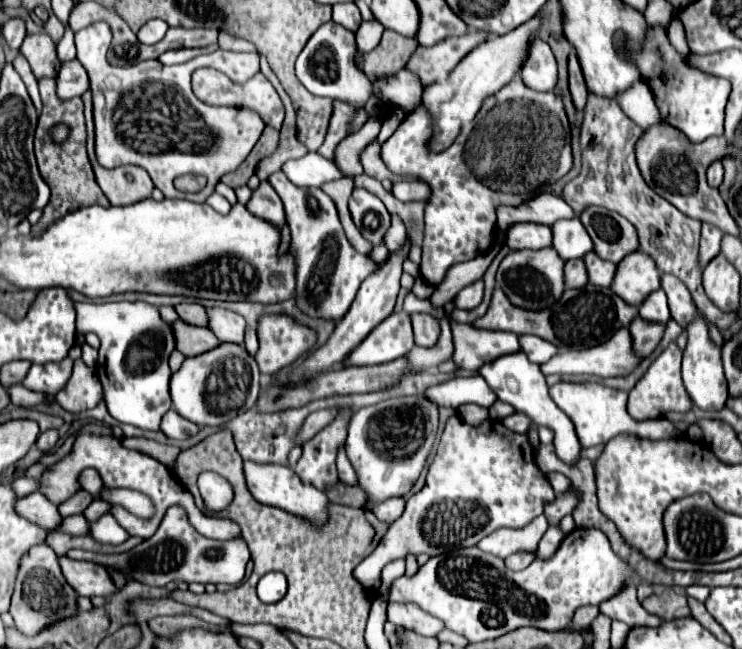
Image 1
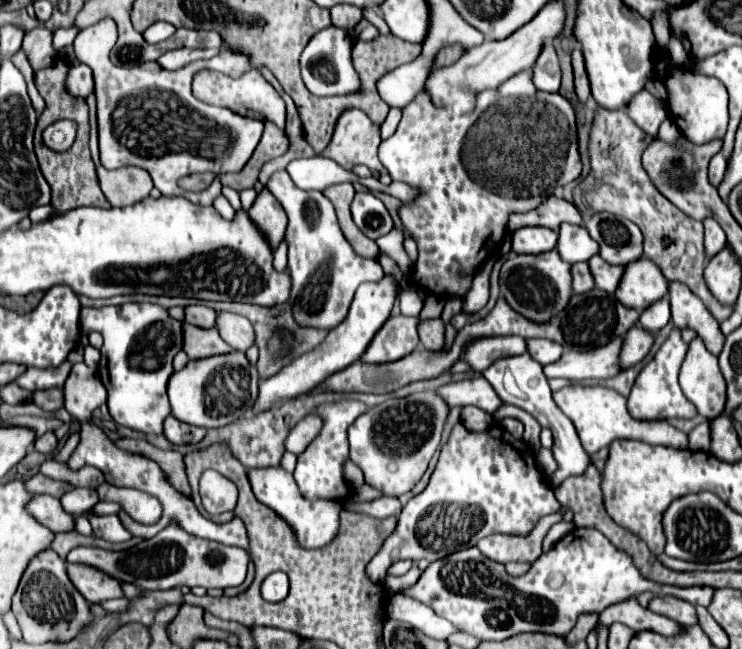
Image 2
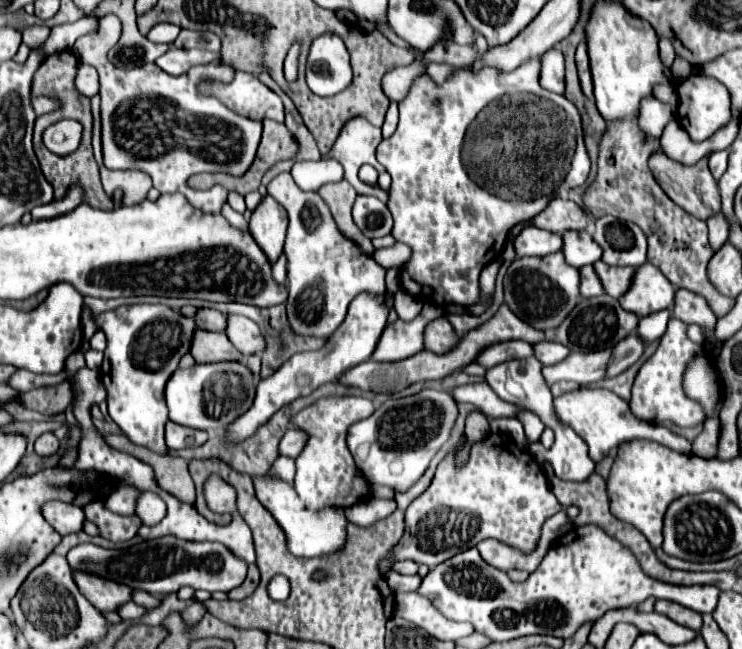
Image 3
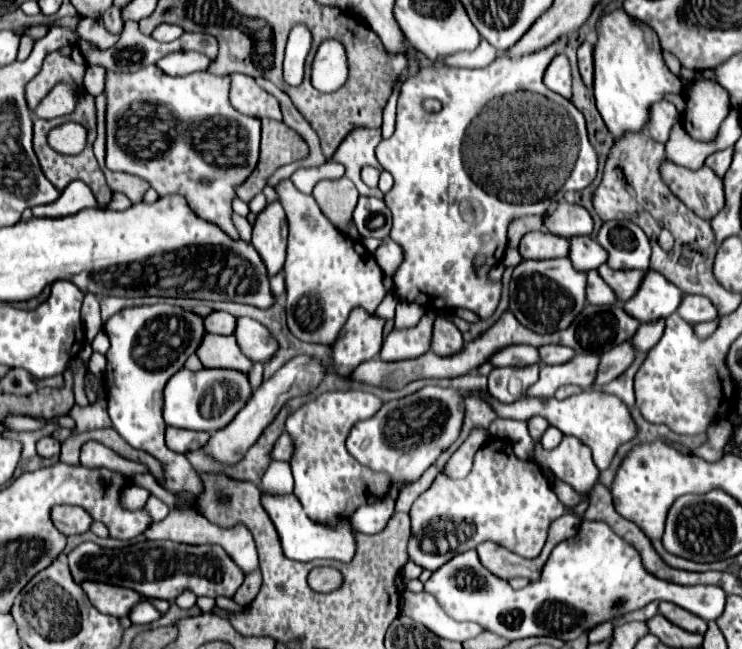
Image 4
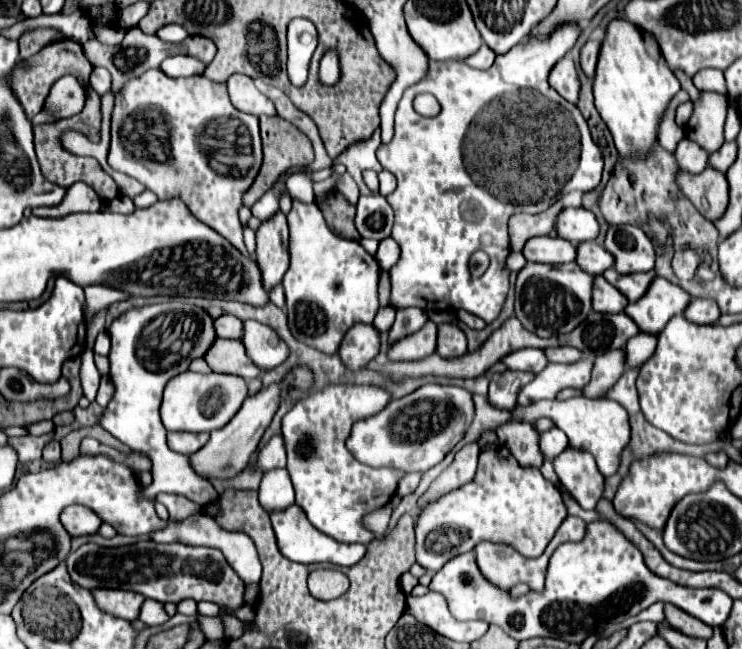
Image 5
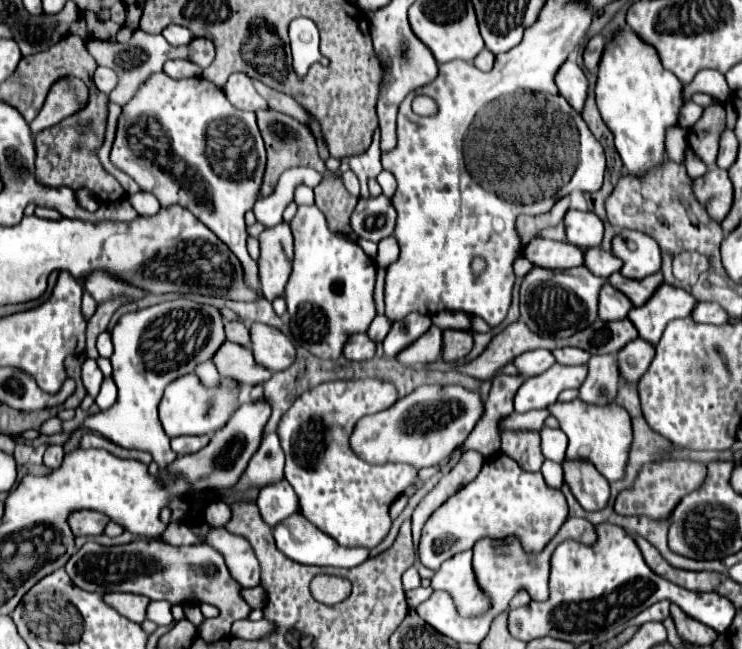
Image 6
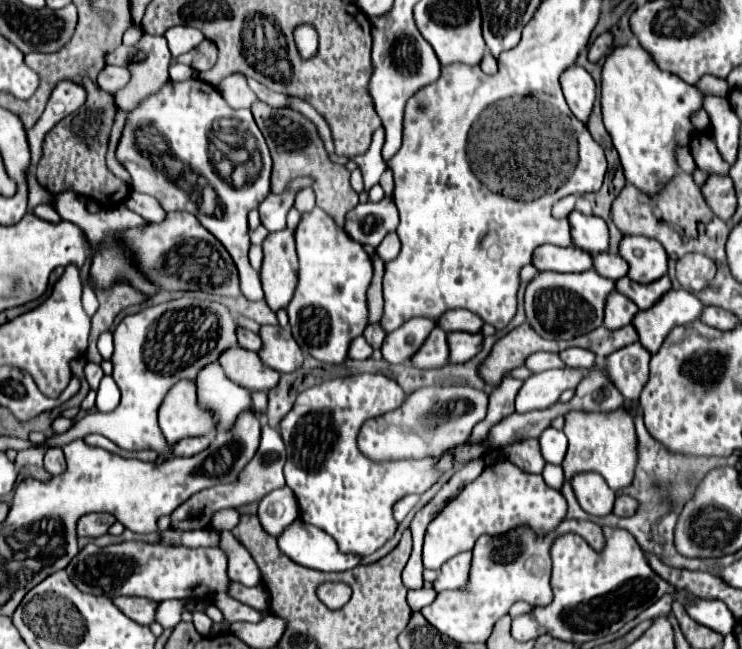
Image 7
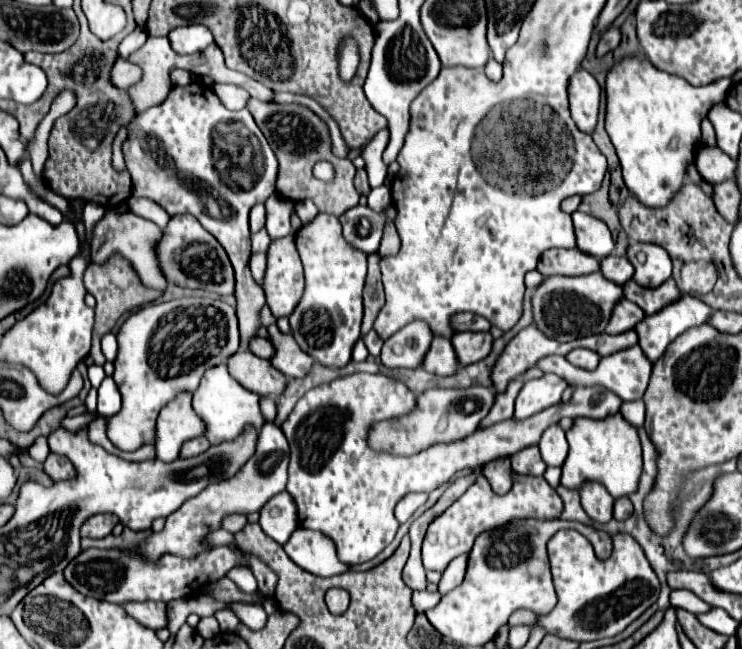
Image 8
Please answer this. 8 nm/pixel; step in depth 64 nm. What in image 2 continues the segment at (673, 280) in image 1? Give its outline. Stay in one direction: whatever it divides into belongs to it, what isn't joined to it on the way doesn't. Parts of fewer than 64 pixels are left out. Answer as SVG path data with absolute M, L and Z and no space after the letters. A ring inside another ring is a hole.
M668 282L668 296L670 296L672 322L678 328L696 330L702 336L706 348L718 356L722 352L724 334L720 332L716 320L712 320L712 314L704 308L702 300L692 296L690 288L682 282Z

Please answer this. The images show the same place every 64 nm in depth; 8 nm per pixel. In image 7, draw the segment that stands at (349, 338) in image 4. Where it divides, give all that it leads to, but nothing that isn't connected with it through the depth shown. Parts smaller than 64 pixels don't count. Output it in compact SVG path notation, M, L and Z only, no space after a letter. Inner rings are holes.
M358 336L350 342L350 348L348 348L348 358L352 360L366 360L372 356L372 346L364 340L364 336Z

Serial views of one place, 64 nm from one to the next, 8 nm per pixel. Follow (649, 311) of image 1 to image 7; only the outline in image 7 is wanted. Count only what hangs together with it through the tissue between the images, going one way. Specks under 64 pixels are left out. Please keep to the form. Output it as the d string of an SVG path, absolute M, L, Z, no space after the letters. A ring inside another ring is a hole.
M628 344L606 358L606 372L624 398L636 400L648 380L650 354L640 344Z

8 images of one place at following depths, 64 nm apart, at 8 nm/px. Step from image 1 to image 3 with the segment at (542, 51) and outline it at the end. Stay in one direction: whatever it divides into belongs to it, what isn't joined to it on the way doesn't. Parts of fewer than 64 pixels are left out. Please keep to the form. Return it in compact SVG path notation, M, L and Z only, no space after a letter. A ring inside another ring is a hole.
M552 48L546 54L542 54L542 66L540 66L540 86L564 94L564 56L560 50Z

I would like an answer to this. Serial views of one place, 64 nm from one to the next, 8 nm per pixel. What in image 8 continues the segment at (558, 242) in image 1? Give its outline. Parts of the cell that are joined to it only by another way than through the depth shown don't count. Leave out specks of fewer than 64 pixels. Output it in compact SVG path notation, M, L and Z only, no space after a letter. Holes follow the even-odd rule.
M610 254L600 260L600 272L604 274L604 278L622 286L626 280L632 278L632 264L628 262L628 258L618 258Z

